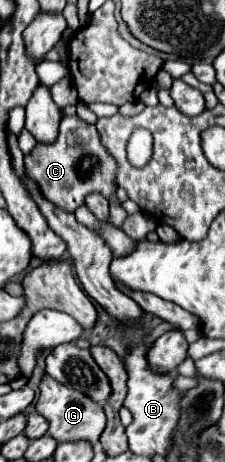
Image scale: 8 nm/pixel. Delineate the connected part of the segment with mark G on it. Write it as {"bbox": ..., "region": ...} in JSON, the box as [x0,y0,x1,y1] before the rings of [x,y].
{"bbox":[35,373,105,445],"region":[[[45,373],[41,377],[41,385],[39,387],[41,387],[41,395],[39,395],[37,403],[35,403],[35,409],[49,421],[49,431],[47,433],[55,435],[55,439],[59,443],[87,439],[89,443],[95,445],[99,435],[103,433],[103,427],[105,427],[103,407],[99,403],[95,403],[91,397],[87,397],[83,391],[59,383],[49,373]]]}

